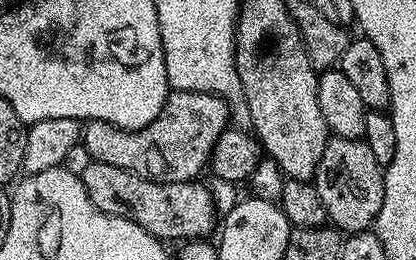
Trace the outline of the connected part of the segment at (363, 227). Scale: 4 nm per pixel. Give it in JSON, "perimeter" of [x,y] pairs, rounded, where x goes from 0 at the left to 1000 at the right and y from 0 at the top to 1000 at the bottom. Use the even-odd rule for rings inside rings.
{"perimeter":[[[791,531],[784,573],[774,573],[774,619],[764,619],[755,700],[774,788],[784,788],[796,869],[827,896],[853,896],[887,885],[901,862],[909,804],[918,804],[923,662],[873,531]]]}

